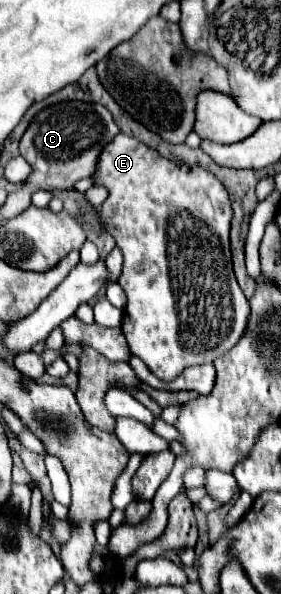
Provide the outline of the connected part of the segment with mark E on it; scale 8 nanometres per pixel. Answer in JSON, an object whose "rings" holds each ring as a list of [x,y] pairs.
{"rings":[[[119,133],[101,153],[99,157],[99,169],[95,171],[95,183],[105,185],[109,189],[109,197],[107,201],[101,205],[101,217],[107,225],[107,231],[113,235],[117,247],[123,253],[123,273],[119,277],[119,285],[123,287],[125,295],[127,295],[127,305],[125,305],[125,315],[123,315],[123,335],[129,343],[129,349],[133,355],[141,357],[145,361],[145,365],[149,367],[149,371],[161,379],[161,381],[173,381],[175,377],[179,377],[179,373],[183,373],[183,369],[193,367],[193,365],[203,365],[203,363],[213,363],[217,357],[221,357],[223,353],[227,353],[243,335],[245,327],[247,327],[247,317],[249,317],[249,301],[243,295],[237,279],[235,279],[235,271],[233,271],[233,263],[231,263],[231,243],[229,243],[229,229],[231,229],[231,219],[233,219],[233,209],[231,209],[231,199],[227,193],[227,187],[205,167],[201,165],[193,165],[189,167],[187,163],[179,163],[179,161],[171,161],[161,157],[155,149],[143,145],[141,141],[127,137],[125,133]]]}

